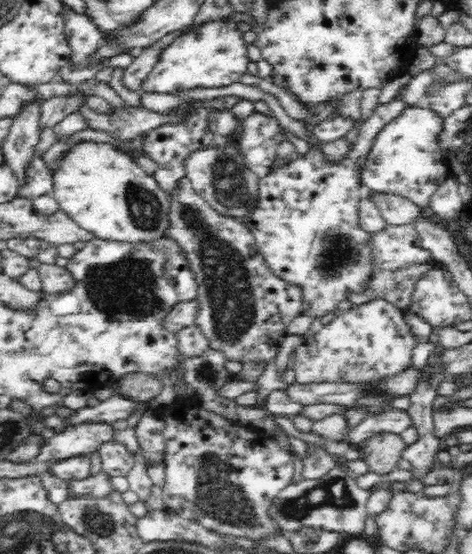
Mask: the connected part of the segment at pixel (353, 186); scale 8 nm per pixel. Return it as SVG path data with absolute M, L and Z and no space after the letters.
M391 101L378 105L373 111L373 114L363 121L363 124L359 127L359 134L357 135L355 143L350 147L349 153L346 157L338 164L326 162L326 160L322 158L322 152L320 152L317 147L312 146L309 152L298 157L296 160L284 164L276 169L276 171L271 171L268 175L264 175L264 177L259 177L259 200L255 203L250 215L247 215L242 220L246 224L246 227L252 232L252 235L254 235L257 250L264 256L270 269L276 275L281 276L282 279L291 281L292 283L297 283L303 287L302 313L307 313L312 317L319 316L325 320L333 314L332 311L337 307L337 304L346 297L345 290L349 288L353 292L361 292L360 285L368 279L368 275L370 275L374 270L372 269L372 266L370 266L370 262L368 262L368 248L366 248L365 244L369 235L360 229L360 226L358 226L358 220L356 220L358 219L359 201L361 200L364 191L363 185L360 185L360 167L362 166L362 161L365 159L366 153L368 153L368 149L370 149L372 137L380 131L380 127L382 127L386 121L394 119L394 117L398 115L404 107L405 105L400 101Z

